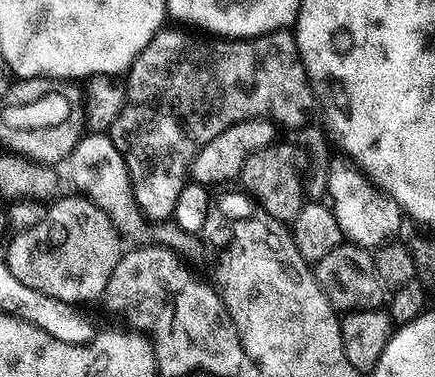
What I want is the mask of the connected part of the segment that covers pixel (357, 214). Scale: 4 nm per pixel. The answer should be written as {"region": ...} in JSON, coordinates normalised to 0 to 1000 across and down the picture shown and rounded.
{"region":[[[761,424],[749,523],[763,536],[789,631],[807,650],[825,650],[830,660],[867,663],[899,634],[917,626],[917,607],[929,584],[926,560],[811,427],[784,424]]]}

